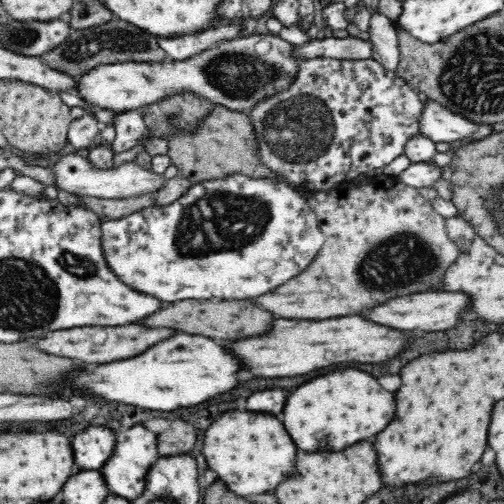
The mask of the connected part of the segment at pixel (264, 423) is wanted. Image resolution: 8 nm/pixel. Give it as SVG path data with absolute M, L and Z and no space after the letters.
M226 412L206 430L204 456L208 466L241 497L274 490L296 464L296 444L288 436L284 424L272 414L260 412Z

